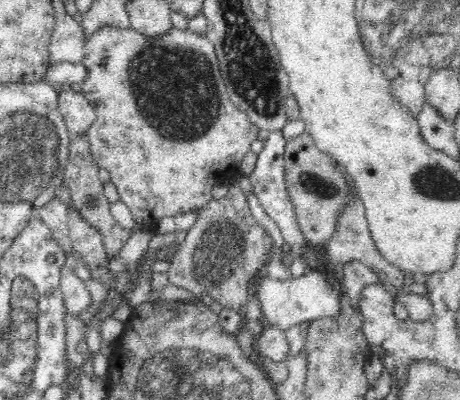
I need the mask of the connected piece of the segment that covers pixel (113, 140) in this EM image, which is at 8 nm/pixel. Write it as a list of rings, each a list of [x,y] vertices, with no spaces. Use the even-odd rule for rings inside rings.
[[[103,26],[86,39],[83,54],[82,62],[87,68],[87,77],[85,81],[82,81],[80,87],[82,94],[96,111],[96,121],[84,135],[89,140],[89,150],[91,150],[91,156],[93,156],[97,167],[109,171],[110,181],[118,189],[120,200],[127,205],[132,213],[136,229],[152,231],[154,227],[157,227],[157,221],[161,217],[181,215],[187,213],[187,211],[202,208],[212,199],[211,189],[213,189],[213,186],[219,185],[222,181],[228,183],[232,181],[232,177],[239,172],[239,166],[241,160],[245,157],[245,153],[250,151],[251,143],[257,139],[257,133],[260,129],[251,123],[247,114],[230,100],[220,74],[213,42],[210,42],[205,35],[195,34],[189,28],[177,29],[171,27],[161,37],[146,37],[140,31],[133,30],[131,26],[121,27],[120,29],[115,29],[113,26]]]

